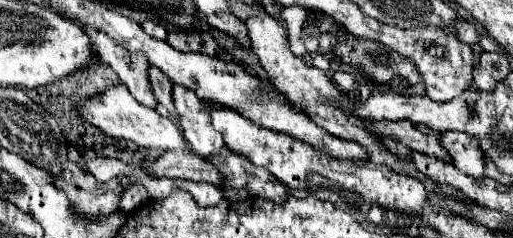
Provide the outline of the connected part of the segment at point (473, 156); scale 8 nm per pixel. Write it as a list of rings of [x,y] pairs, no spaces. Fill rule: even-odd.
[[[447,131],[440,134],[440,146],[452,154],[452,164],[462,174],[484,178],[484,154],[480,154],[476,138],[459,131]]]

